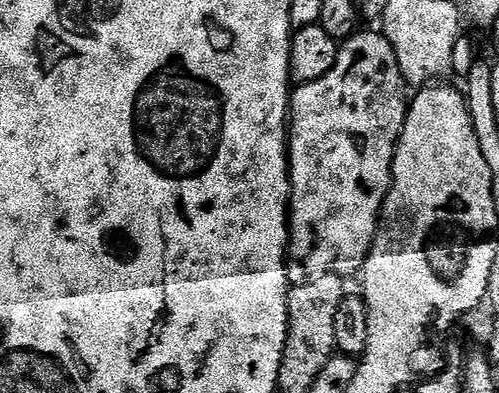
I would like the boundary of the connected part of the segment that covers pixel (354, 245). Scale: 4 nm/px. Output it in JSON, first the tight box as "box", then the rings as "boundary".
{"box":[289,31,409,278],"boundary":[[[360,31],[351,37],[350,40],[342,41],[339,53],[337,54],[337,62],[333,66],[333,70],[329,70],[329,74],[325,74],[325,78],[317,78],[317,82],[309,82],[308,84],[300,84],[291,93],[291,103],[289,105],[289,167],[291,169],[291,198],[289,201],[289,236],[292,241],[295,240],[311,240],[307,244],[307,253],[303,256],[303,268],[307,271],[306,275],[310,278],[321,278],[325,274],[333,274],[334,276],[342,276],[350,278],[351,275],[362,273],[363,264],[367,261],[367,256],[371,252],[371,244],[375,241],[375,233],[379,230],[379,222],[383,210],[383,204],[387,200],[387,192],[391,189],[391,171],[393,170],[393,162],[395,161],[395,148],[399,144],[399,135],[405,126],[405,118],[407,117],[407,106],[409,103],[409,92],[405,87],[405,81],[401,74],[401,66],[397,62],[397,54],[393,54],[393,46],[383,35],[382,31],[375,32]]]}

